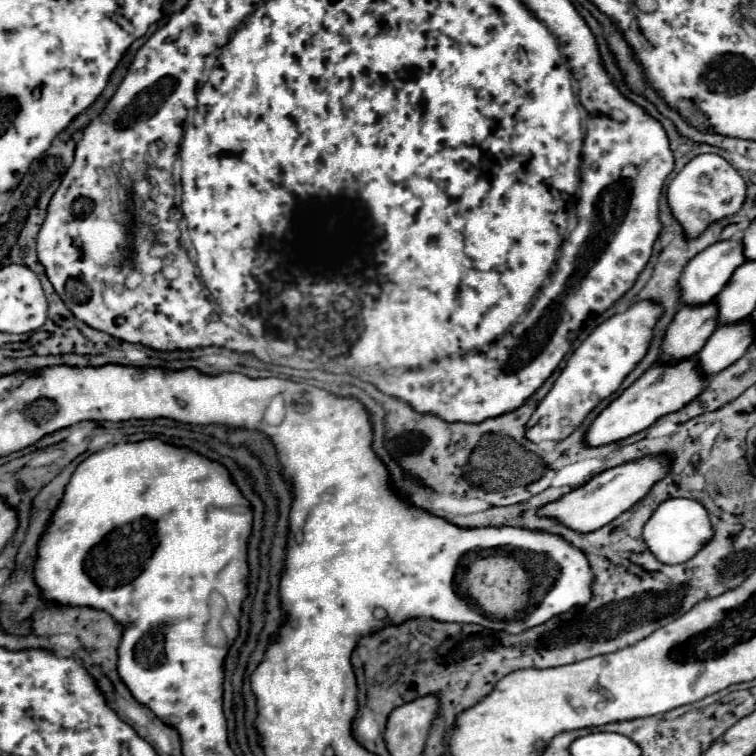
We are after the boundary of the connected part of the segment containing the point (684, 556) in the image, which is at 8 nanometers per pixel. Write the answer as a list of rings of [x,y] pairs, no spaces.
[[[683,497],[663,501],[655,509],[653,517],[645,523],[645,529],[643,529],[643,539],[649,547],[649,551],[661,563],[671,563],[671,565],[689,561],[693,555],[697,555],[713,539],[713,535],[715,535],[715,531],[711,527],[707,509],[699,501],[683,499]]]

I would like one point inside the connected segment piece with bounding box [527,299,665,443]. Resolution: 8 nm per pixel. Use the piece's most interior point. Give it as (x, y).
(594, 372)

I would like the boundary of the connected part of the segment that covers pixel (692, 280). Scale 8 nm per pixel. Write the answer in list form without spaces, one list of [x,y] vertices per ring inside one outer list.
[[[733,237],[729,241],[713,243],[709,249],[705,249],[697,257],[693,257],[689,261],[689,265],[685,267],[681,281],[679,281],[679,287],[681,287],[681,293],[683,293],[683,297],[681,297],[683,303],[703,305],[703,303],[709,303],[713,297],[717,297],[717,293],[721,293],[721,289],[729,283],[729,277],[735,273],[735,269],[741,267],[747,261],[743,251],[745,251],[743,241]]]

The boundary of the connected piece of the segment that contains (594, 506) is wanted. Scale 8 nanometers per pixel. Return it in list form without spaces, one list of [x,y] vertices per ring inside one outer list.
[[[669,453],[645,455],[641,459],[621,463],[613,469],[607,469],[607,471],[591,477],[583,487],[567,493],[565,497],[545,505],[543,509],[539,509],[539,513],[547,515],[547,517],[555,517],[561,523],[565,523],[567,527],[577,529],[581,533],[595,531],[595,529],[611,523],[621,513],[629,511],[635,503],[639,503],[657,481],[665,479],[669,475],[671,463],[673,463],[673,455],[669,455]]]

